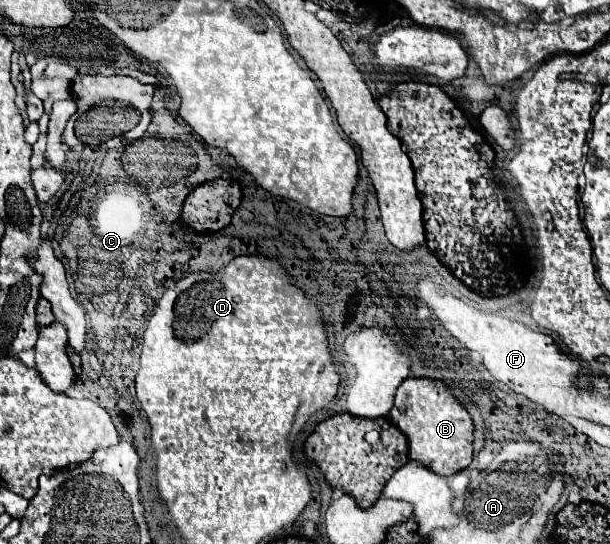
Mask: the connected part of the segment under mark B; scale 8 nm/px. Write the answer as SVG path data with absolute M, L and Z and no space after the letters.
M405 379L395 393L395 405L387 419L407 437L409 459L427 465L441 477L455 475L465 469L473 457L473 421L463 405L449 393L449 389L431 379Z

